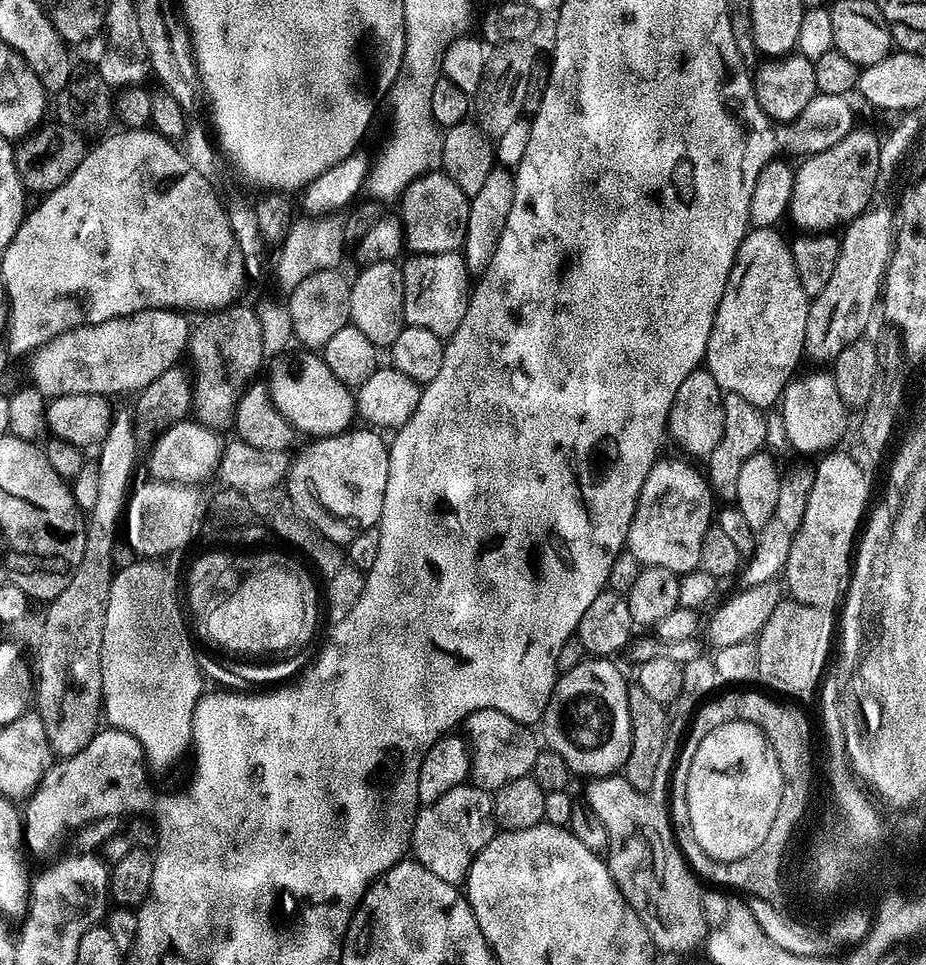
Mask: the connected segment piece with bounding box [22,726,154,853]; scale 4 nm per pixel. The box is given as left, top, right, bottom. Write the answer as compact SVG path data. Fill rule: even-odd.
M101 727L100 731L94 734L94 738L90 738L88 745L78 750L78 754L57 759L35 792L28 797L26 801L28 809L25 807L22 812L27 851L29 853L50 851L69 831L68 821L77 821L81 826L91 822L88 819L88 812L109 812L110 815L118 815L121 818L127 817L127 812L151 813L154 808L154 792L151 792L152 784L148 781L148 775L150 772L144 759L144 747L138 742L138 738L126 734L121 728Z

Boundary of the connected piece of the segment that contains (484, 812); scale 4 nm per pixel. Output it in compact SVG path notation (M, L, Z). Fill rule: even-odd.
M465 782L454 790L442 794L438 802L423 805L417 811L412 827L411 855L430 874L438 874L442 882L463 885L468 879L468 871L478 858L478 854L491 841L498 831L496 818L492 814L493 793Z

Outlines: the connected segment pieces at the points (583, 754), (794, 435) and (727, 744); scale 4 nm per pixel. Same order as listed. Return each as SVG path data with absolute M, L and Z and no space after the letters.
M585 658L557 679L544 711L542 729L551 751L557 752L577 777L595 778L619 773L632 745L629 681L608 658Z
M829 371L795 377L784 390L780 399L781 406L786 436L800 452L818 454L835 447L837 445L835 443L841 438L846 428L848 408L842 402L841 394Z
M735 719L710 730L710 734L706 734L706 738L702 738L702 742L698 742L698 750L695 751L694 762L691 763L690 767L690 778L686 778L686 802L690 802L690 826L694 826L694 838L698 838L698 846L702 846L702 850L706 850L706 854L710 854L710 858L715 860L727 862L746 858L755 850L756 846L761 845L762 840L769 833L770 824L774 820L774 814L777 813L778 804L782 799L783 788L784 775L780 769L780 757L777 749L773 748L772 743L768 741L767 734L758 725L749 720Z

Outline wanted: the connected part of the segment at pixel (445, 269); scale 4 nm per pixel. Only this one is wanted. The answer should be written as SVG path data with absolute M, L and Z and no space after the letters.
M421 252L407 257L404 269L404 323L434 330L434 334L450 337L462 323L470 295L470 273L460 252Z

